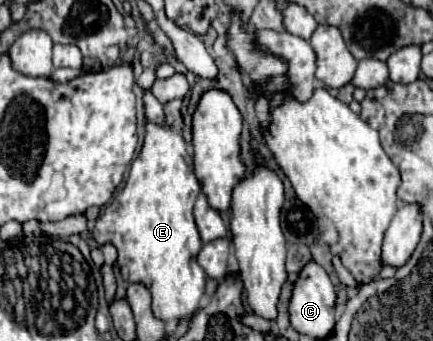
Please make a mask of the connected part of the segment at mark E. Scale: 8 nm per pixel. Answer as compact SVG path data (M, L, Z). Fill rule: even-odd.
M170 100L164 104L164 124L146 120L144 146L130 166L124 190L114 196L92 230L100 246L106 242L116 246L124 280L140 282L150 288L152 312L160 320L182 320L190 316L198 308L206 284L206 274L196 262L202 240L192 216L200 184L188 162L180 108L182 100Z

